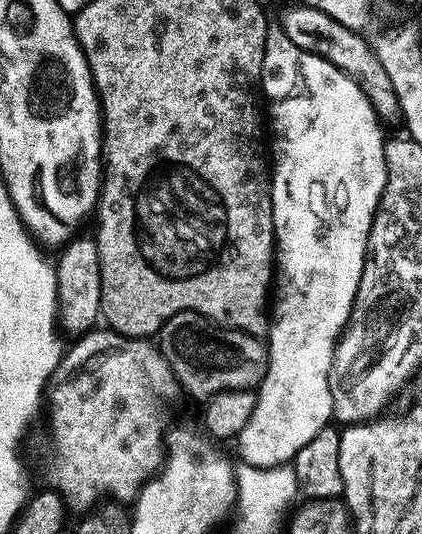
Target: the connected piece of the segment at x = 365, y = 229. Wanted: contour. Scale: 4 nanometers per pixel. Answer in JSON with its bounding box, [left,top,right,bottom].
[238,29,387,467]

